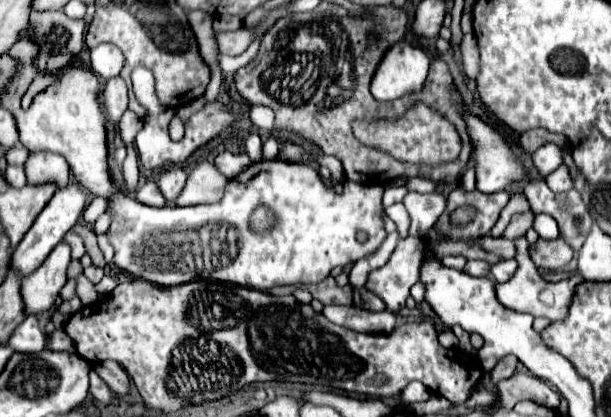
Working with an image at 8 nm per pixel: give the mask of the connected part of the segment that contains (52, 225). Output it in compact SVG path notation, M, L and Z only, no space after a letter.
M69 183L67 187L57 189L53 199L45 205L45 209L39 213L37 221L33 223L33 227L27 231L27 237L23 237L23 241L15 247L15 251L11 255L11 267L19 269L21 277L35 271L35 267L39 267L45 261L49 251L65 237L65 233L71 227L75 227L75 223L79 221L79 217L83 215L87 205L89 205L89 195L87 195L87 191L83 191L83 187L79 187L79 183Z

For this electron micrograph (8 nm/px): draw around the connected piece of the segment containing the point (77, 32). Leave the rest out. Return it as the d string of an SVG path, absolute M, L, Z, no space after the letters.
M33 11L27 31L19 39L31 39L39 47L39 55L35 57L37 73L57 73L65 69L77 53L81 53L85 43L85 21L73 21L63 11Z

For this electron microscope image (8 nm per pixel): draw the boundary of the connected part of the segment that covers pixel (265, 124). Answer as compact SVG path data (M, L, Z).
M254 105L250 109L250 120L261 129L271 130L274 125L274 111L263 105Z

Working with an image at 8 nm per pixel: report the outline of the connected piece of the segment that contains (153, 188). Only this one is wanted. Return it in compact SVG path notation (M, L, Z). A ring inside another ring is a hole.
M145 181L135 195L137 201L141 201L143 205L151 205L151 207L165 207L165 197L161 195L159 187L155 185L155 181Z

